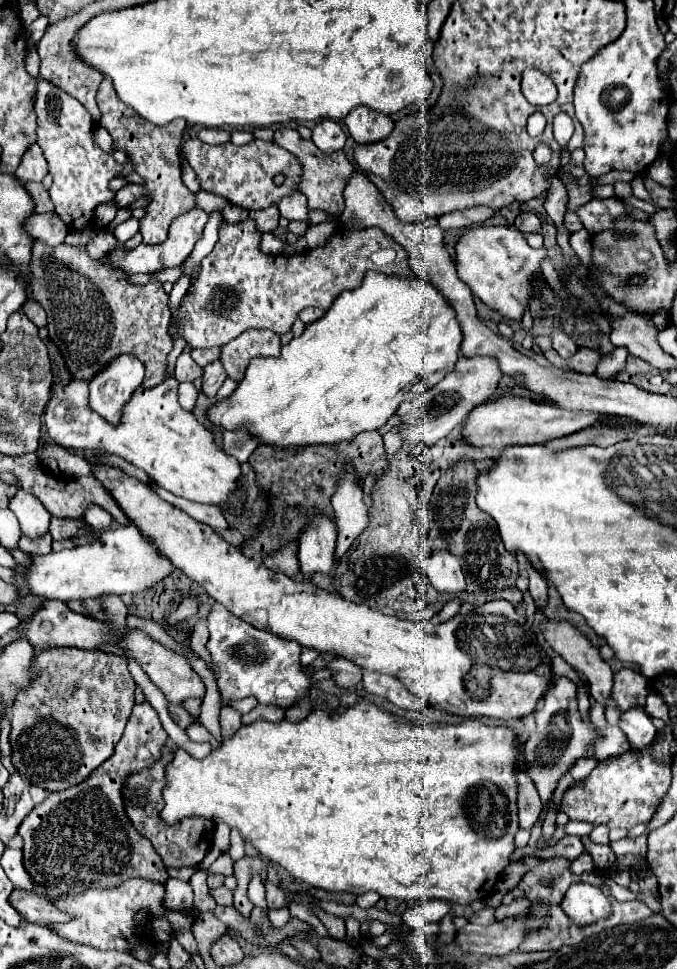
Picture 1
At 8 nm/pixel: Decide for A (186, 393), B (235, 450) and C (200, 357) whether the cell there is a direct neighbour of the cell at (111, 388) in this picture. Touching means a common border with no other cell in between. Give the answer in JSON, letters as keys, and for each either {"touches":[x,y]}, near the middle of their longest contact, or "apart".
{"A":"apart","B":"apart","C":"apart"}

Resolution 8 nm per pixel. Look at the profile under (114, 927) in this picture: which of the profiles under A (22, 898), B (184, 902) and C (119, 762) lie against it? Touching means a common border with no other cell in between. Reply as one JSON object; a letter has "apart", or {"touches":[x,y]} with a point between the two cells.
{"A":{"touches":[60,910]},"B":{"touches":[165,906]},"C":{"touches":[105,888]}}

